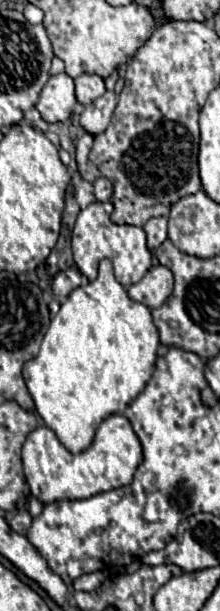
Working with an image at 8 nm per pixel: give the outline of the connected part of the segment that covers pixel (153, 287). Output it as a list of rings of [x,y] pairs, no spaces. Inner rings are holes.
[[[161,264],[153,266],[137,284],[129,288],[129,296],[147,308],[159,308],[173,292],[173,272]]]

